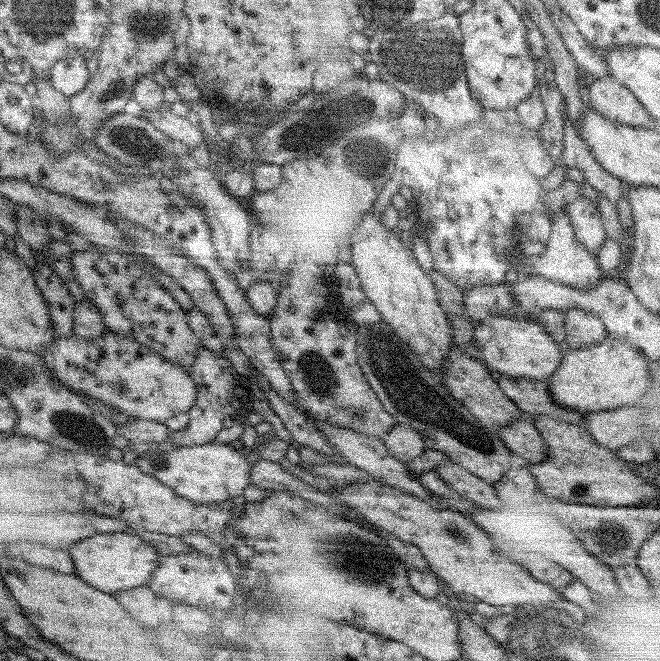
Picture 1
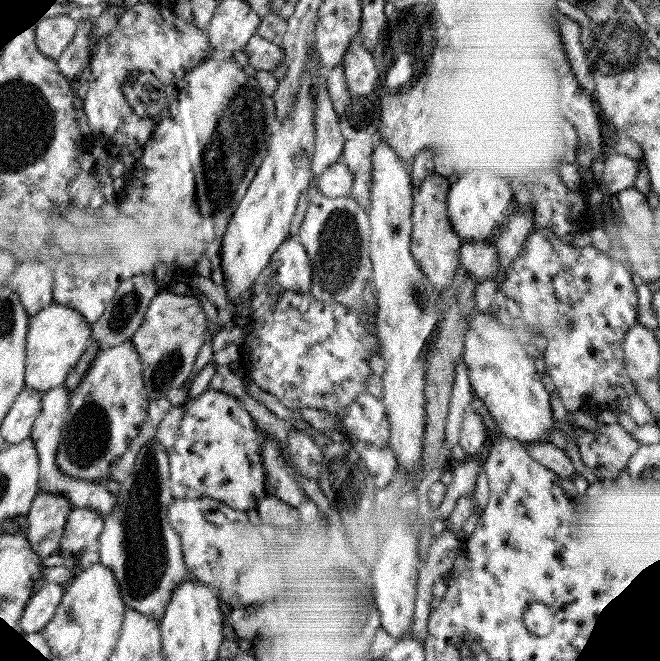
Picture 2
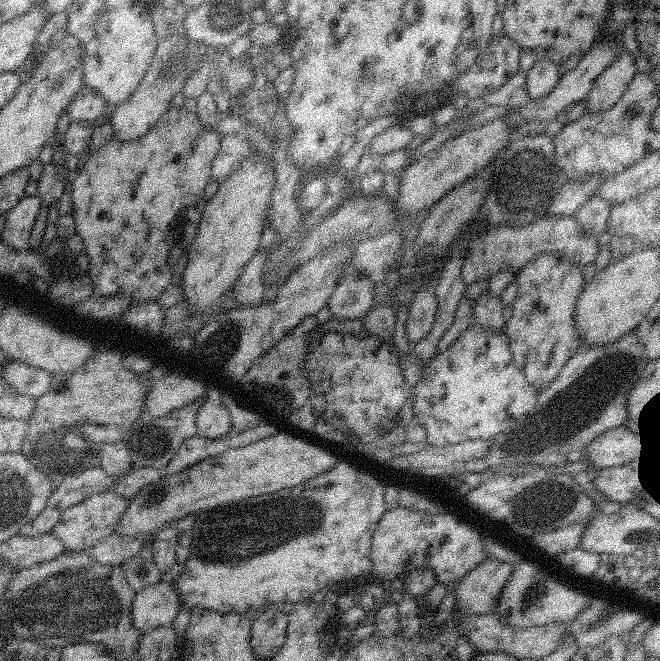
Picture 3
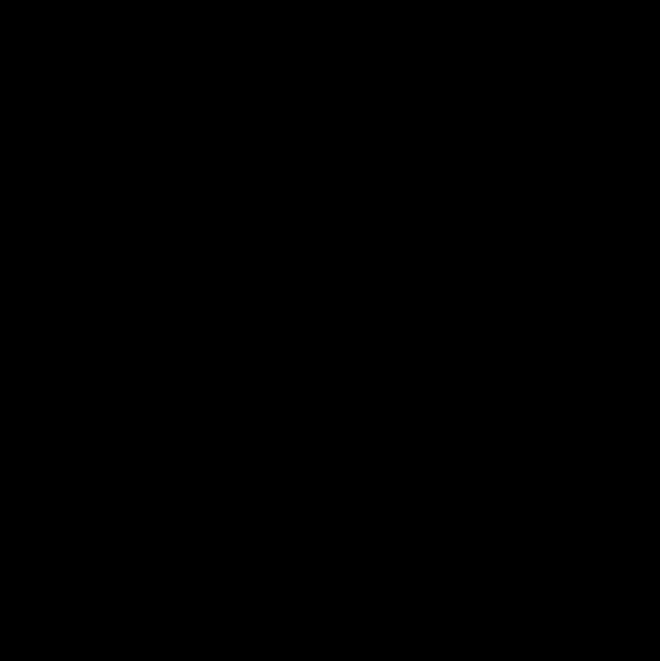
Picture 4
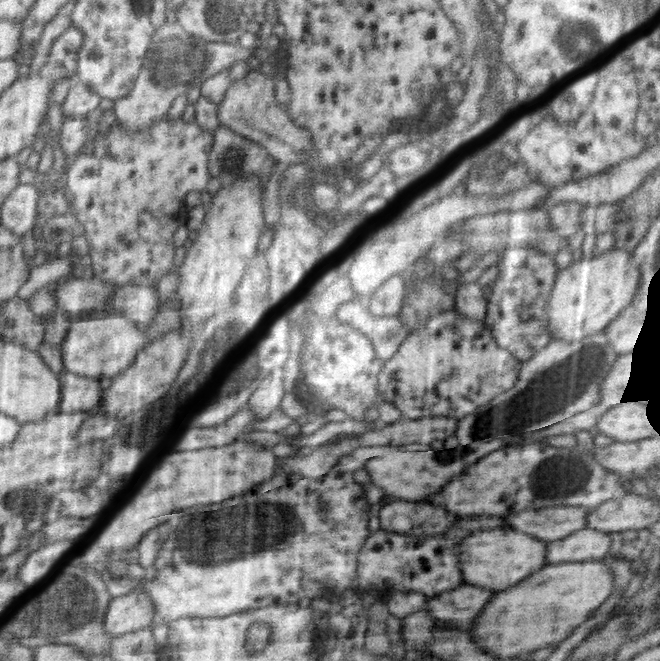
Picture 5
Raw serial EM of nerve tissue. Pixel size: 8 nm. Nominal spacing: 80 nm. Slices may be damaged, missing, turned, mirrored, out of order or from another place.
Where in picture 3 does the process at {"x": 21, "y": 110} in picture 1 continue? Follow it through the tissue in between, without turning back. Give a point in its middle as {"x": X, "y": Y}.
{"x": 608, "y": 89}

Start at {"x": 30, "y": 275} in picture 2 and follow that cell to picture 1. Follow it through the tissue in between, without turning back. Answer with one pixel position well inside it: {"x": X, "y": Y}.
{"x": 147, "y": 608}

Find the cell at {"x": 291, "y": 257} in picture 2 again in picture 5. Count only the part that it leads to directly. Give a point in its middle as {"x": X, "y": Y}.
{"x": 269, "y": 396}

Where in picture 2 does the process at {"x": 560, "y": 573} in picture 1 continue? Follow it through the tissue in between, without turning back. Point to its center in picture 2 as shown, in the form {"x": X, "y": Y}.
{"x": 338, "y": 20}

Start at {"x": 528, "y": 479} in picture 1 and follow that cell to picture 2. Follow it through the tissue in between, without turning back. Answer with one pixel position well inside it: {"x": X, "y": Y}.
{"x": 360, "y": 79}

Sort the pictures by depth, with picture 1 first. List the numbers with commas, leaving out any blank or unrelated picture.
1, 5, 3, 2

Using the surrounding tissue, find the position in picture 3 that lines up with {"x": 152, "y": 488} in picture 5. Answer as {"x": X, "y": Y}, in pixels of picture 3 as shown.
{"x": 207, "y": 482}

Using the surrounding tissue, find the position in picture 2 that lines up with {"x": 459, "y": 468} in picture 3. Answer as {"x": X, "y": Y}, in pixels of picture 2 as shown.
{"x": 170, "y": 392}

